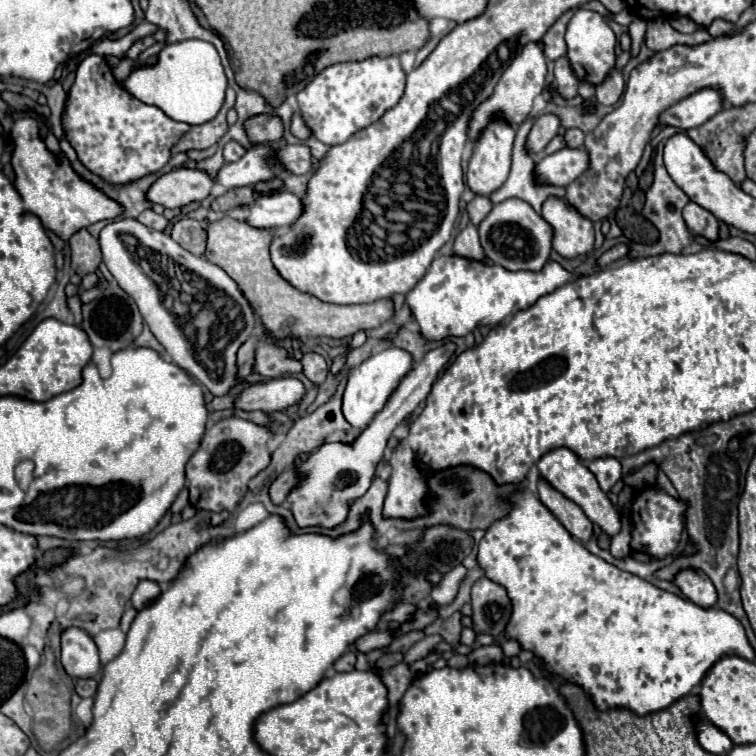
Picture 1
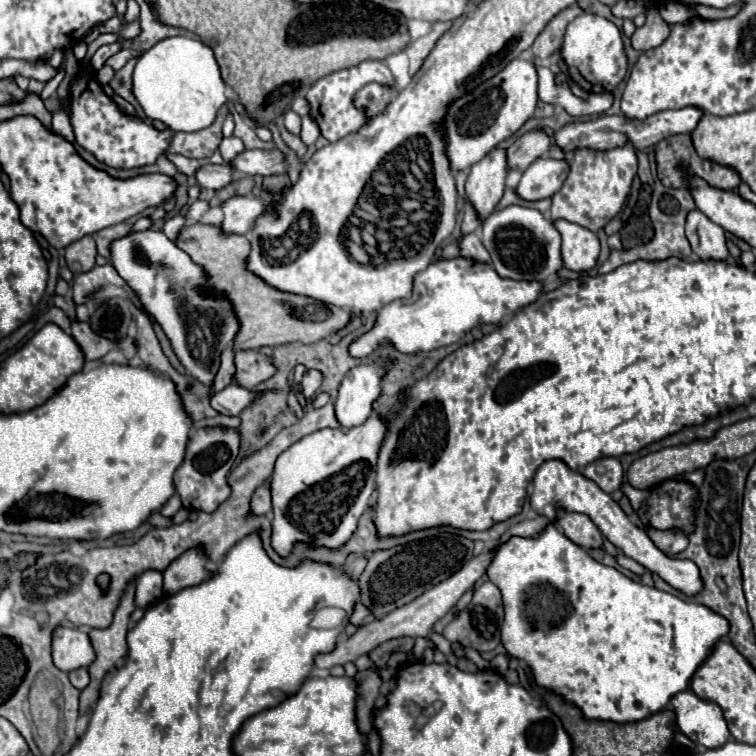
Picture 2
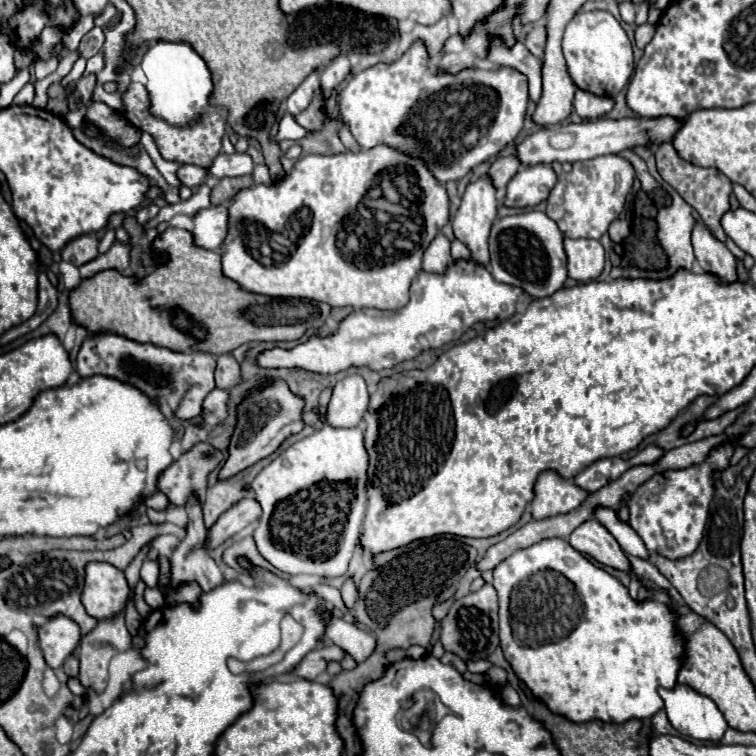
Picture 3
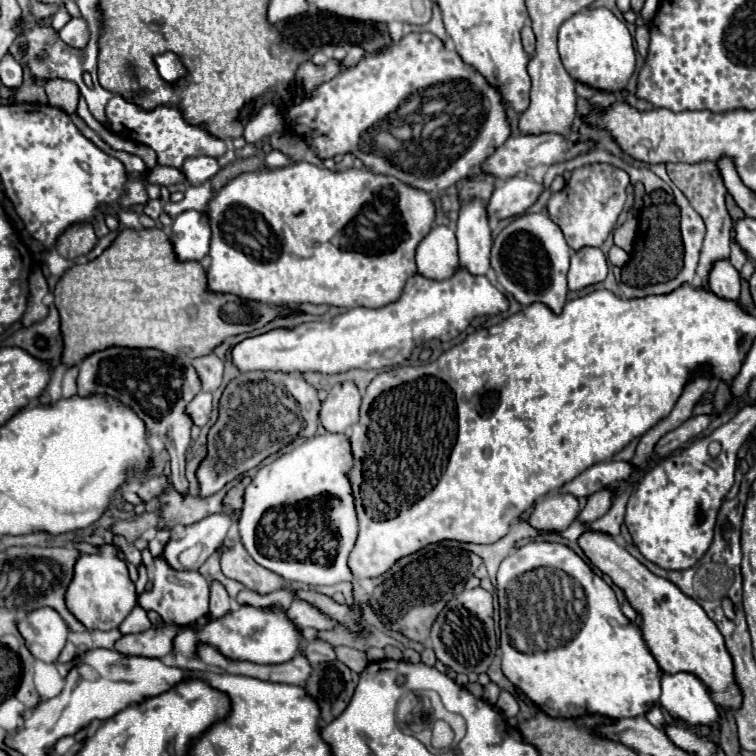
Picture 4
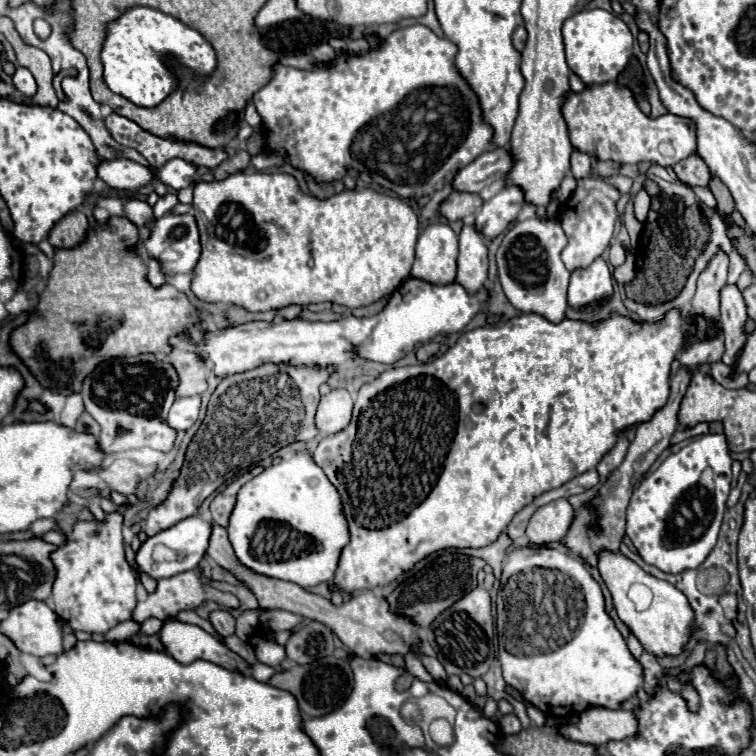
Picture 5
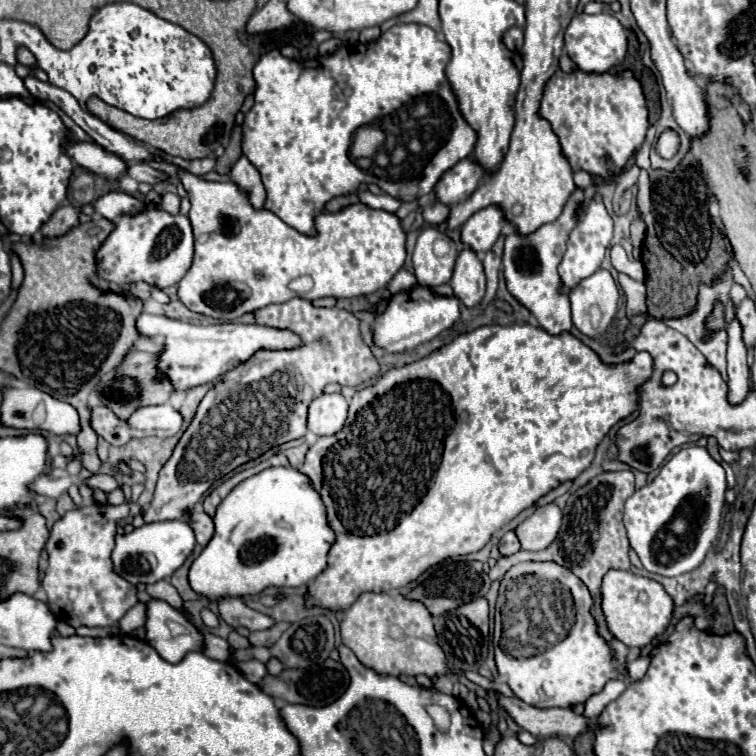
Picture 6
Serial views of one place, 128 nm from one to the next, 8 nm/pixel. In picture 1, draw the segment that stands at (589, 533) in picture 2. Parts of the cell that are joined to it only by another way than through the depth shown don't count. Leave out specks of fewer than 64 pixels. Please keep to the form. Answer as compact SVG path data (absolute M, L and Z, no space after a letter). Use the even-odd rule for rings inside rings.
M542 478L538 480L538 492L540 492L540 502L560 520L560 524L580 542L588 542L594 534L594 526L588 520L588 516L582 512L580 506L576 506L572 500L562 496L558 490L554 490L548 482Z

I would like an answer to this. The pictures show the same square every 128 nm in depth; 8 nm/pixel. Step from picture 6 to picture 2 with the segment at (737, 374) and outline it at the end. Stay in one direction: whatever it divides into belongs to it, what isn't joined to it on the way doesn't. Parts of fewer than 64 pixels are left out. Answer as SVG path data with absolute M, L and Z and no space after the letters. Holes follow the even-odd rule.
M692 210L686 220L686 238L700 260L728 260L724 230L700 210Z

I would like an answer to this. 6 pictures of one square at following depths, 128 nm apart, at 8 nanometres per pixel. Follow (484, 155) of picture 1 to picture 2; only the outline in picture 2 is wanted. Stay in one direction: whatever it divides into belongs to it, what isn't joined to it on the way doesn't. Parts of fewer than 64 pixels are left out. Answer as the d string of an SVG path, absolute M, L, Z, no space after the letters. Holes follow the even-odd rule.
M494 148L470 168L466 180L466 198L474 206L480 222L484 222L498 206L504 192L506 174L506 152L502 148Z

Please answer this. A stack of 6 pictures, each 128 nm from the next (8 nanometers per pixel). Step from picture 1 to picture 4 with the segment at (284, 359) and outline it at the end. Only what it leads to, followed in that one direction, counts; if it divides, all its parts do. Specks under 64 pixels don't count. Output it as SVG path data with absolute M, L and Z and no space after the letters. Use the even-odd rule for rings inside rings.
M214 354L198 356L192 360L192 366L196 368L196 374L200 376L200 384L204 392L214 392L220 386L222 370L224 370L224 364L220 358L216 358Z

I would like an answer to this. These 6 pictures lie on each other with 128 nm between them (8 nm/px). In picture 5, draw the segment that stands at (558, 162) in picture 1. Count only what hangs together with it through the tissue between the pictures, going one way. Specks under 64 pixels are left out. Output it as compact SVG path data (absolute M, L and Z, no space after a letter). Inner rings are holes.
M518 186L502 188L496 196L492 196L482 204L480 212L474 218L476 230L486 240L496 238L510 226L510 222L514 222L522 206L524 206L524 196Z

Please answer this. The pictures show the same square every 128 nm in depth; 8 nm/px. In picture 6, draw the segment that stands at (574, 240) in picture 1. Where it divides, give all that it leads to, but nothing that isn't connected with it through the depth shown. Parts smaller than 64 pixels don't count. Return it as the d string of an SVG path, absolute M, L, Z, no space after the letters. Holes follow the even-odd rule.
M598 270L590 278L582 280L570 294L572 322L590 336L600 338L612 324L618 306L618 286L608 270Z

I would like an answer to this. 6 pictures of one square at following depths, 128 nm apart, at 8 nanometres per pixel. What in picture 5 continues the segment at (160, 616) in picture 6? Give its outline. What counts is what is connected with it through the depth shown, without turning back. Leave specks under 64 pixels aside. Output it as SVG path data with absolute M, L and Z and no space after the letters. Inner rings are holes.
M168 618L162 622L162 628L158 632L158 638L164 646L164 650L174 658L178 660L180 664L190 664L194 660L208 660L208 662L214 662L218 666L224 666L228 670L236 670L236 672L242 672L246 676L252 676L260 682L268 682L268 678L278 670L278 668L270 668L270 666L264 666L264 664L256 664L254 668L248 668L246 662L242 662L242 658L238 654L234 654L232 650L228 650L224 644L220 644L214 636L210 636L208 632L204 632L200 626L194 626L194 624L186 624L186 622L180 622L176 618Z

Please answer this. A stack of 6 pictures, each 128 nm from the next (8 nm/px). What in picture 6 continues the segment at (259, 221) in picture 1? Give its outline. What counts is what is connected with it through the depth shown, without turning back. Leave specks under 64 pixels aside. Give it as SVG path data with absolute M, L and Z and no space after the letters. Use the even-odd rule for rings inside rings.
M146 206L136 214L122 214L114 222L114 230L96 250L96 276L100 280L124 286L148 282L154 288L176 286L188 272L194 256L194 238L188 216L168 214L158 206Z

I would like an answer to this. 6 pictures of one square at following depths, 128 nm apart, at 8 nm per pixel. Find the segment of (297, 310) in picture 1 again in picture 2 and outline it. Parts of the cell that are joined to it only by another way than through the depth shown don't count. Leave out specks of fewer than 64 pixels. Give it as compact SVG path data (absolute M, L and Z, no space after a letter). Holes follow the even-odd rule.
M188 224L180 230L180 234L174 242L180 250L184 250L192 258L192 262L196 262L204 268L210 290L216 294L222 294L226 300L230 300L234 314L240 320L238 334L234 336L234 342L232 342L236 352L260 348L260 346L280 346L280 344L296 342L296 334L298 334L298 342L312 344L312 342L326 338L330 332L344 328L352 316L350 312L346 312L342 308L328 306L328 316L322 322L294 318L290 312L294 306L298 306L302 302L302 300L298 300L302 296L270 288L258 276L250 278L250 272L246 270L246 256L250 252L250 244L244 236L236 236L236 234L226 236L220 232L218 226ZM230 254L232 254L232 262L230 262ZM250 282L252 282L252 286L250 286Z

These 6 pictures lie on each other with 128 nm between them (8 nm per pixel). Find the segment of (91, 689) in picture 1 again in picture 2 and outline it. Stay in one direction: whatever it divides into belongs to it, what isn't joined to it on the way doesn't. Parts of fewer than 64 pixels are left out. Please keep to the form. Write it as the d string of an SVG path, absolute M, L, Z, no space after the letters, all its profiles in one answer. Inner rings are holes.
M76 668L76 670L72 670L70 674L70 682L74 684L74 688L78 688L78 690L82 690L88 682L90 682L90 676L88 676L88 668Z

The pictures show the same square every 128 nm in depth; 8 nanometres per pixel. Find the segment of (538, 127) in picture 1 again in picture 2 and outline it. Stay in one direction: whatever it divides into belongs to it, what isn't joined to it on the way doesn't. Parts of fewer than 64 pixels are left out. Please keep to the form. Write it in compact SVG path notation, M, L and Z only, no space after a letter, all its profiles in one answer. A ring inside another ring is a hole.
M532 130L518 138L508 150L508 170L526 170L534 160L548 152L550 138L542 130Z

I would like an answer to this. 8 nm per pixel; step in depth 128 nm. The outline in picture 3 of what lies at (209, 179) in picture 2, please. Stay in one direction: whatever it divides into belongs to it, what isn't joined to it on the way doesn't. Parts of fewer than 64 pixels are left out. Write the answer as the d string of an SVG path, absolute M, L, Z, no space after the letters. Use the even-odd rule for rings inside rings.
M180 166L176 176L178 176L180 184L184 184L188 188L196 188L208 178L208 172L204 168L200 168L200 166Z

